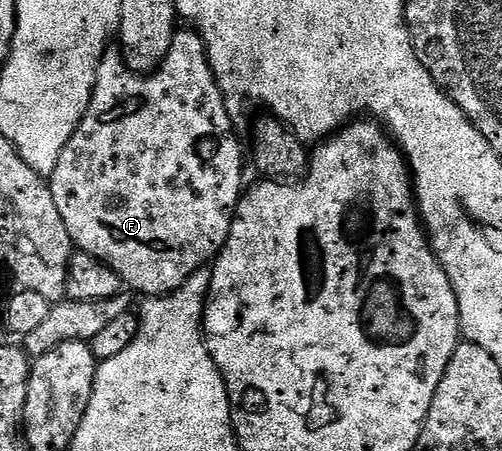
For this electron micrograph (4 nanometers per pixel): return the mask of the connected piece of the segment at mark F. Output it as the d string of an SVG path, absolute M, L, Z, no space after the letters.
M193 30L175 31L174 41L160 67L149 74L132 71L122 53L118 50L107 50L102 55L102 61L96 74L96 82L92 90L92 98L88 102L88 110L80 122L80 126L72 134L68 146L60 154L56 162L56 170L48 178L52 198L56 202L56 210L60 210L62 228L70 235L75 249L81 250L87 256L102 264L107 264L122 280L127 289L135 288L143 292L143 297L169 296L171 292L184 286L194 274L207 267L221 252L230 237L230 227L234 221L234 211L244 195L242 188L242 144L234 133L234 120L226 109L227 93L218 85L218 79L210 65L206 53L206 43Z

